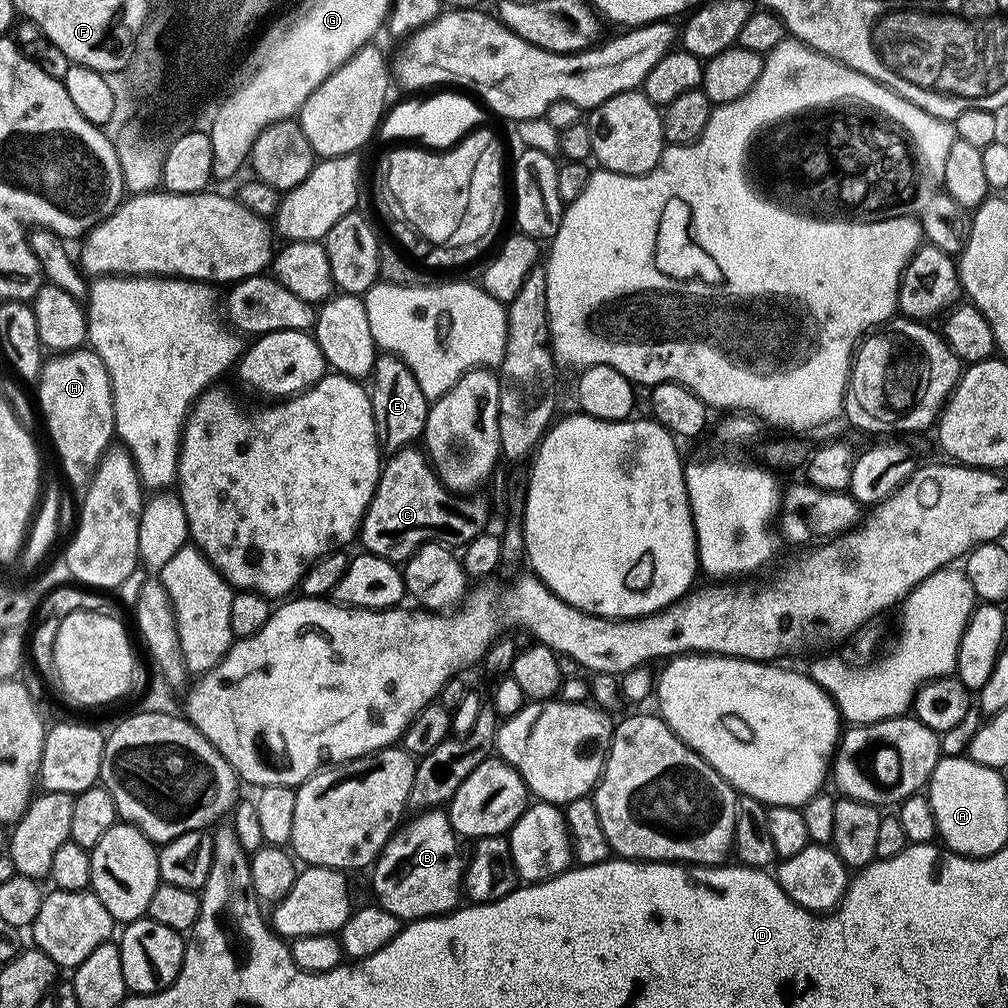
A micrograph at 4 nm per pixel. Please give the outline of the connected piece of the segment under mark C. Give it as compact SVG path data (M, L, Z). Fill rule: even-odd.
M419 447L393 452L383 461L380 480L372 495L358 533L363 551L393 562L409 560L421 544L439 542L467 546L488 524L488 504L453 494L436 477L428 457Z

